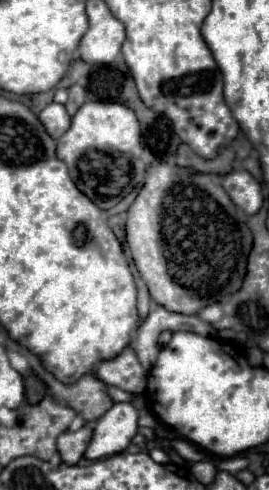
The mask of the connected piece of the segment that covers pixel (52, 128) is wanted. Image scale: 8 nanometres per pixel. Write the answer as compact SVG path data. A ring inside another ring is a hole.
M56 102L48 104L48 106L40 112L40 120L42 120L42 124L46 126L48 134L50 134L52 138L56 138L56 140L70 128L70 116L68 116L64 104L56 104Z

